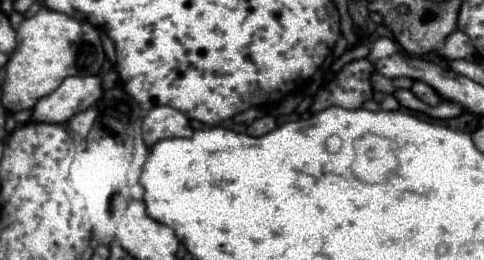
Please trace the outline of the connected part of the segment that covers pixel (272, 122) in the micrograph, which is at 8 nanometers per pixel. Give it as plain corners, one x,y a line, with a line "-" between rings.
263,116
263,118
255,120
255,122
247,128
247,134
249,134
249,136
263,136
263,134
271,132
271,128
277,128
275,116

